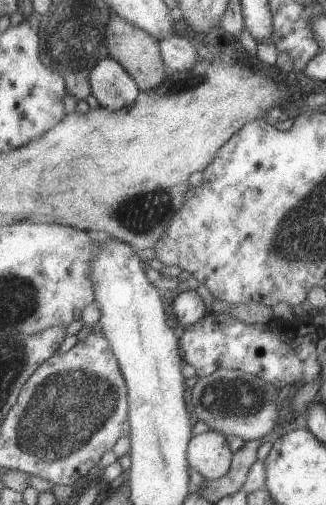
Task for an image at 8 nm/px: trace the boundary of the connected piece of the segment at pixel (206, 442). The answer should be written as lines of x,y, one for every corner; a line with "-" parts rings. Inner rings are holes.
207,430
189,438
186,458
205,480
216,480
229,469
232,453
222,433

